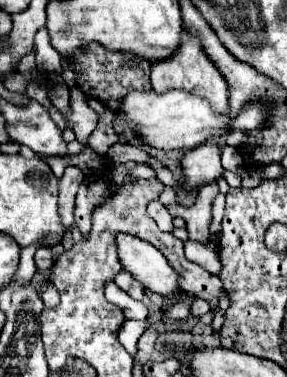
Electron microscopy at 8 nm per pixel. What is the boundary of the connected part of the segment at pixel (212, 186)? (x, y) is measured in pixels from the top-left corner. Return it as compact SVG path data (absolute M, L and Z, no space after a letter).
M209 182L199 190L193 206L171 204L167 207L173 217L181 217L187 222L187 232L189 232L191 240L197 240L197 242L209 240L209 236L211 236L211 232L209 232L211 204L217 194L219 194L217 182Z

